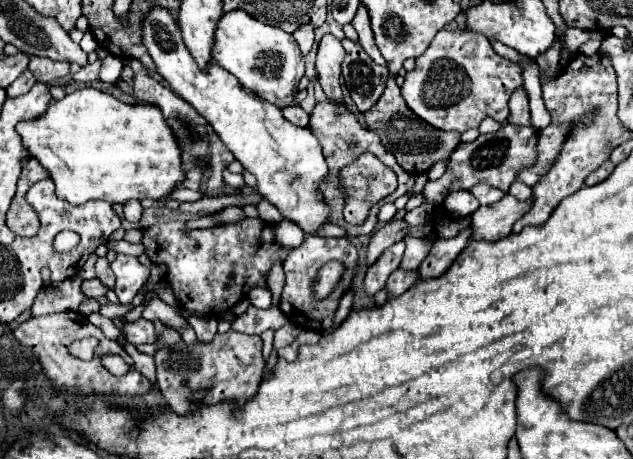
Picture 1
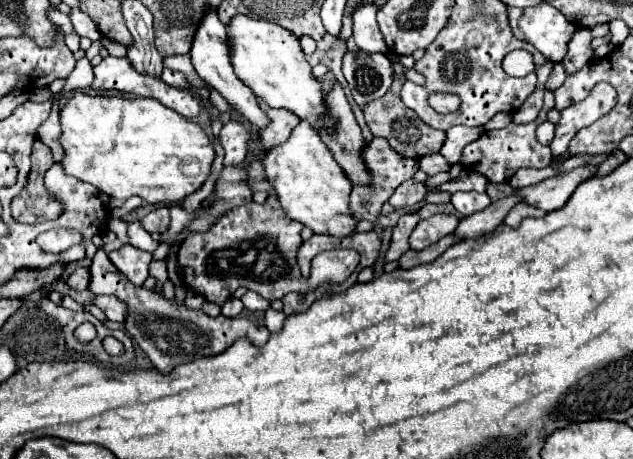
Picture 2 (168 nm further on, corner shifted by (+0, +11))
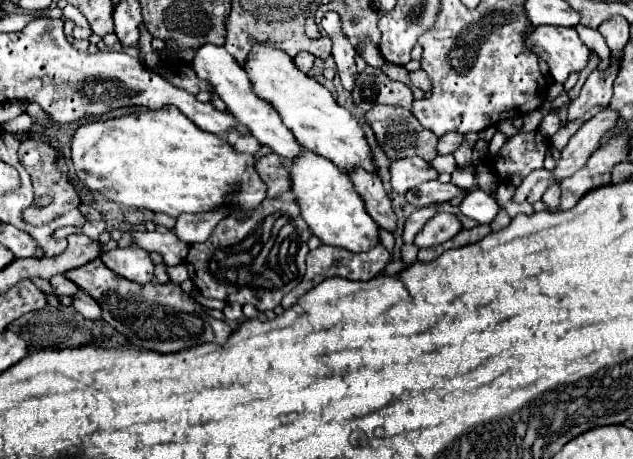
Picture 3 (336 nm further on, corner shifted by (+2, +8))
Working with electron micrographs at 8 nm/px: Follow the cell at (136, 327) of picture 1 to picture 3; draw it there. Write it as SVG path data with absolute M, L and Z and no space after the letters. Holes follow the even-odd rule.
M78 290L76 294L74 294L74 308L84 316L84 318L88 318L88 320L100 320L102 318L102 310L100 310L100 306L98 306L98 302L92 298L92 296L88 296L84 290Z

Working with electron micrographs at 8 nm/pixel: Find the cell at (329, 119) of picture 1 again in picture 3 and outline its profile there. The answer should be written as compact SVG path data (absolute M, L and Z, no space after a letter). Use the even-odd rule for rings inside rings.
M406 158L406 160L394 160L390 164L390 182L394 192L404 194L410 188L416 188L422 182L436 180L436 172L430 168L426 160L418 158Z

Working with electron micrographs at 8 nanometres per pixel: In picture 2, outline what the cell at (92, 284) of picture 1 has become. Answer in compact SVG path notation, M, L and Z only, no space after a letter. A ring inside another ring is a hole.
M76 267L76 269L68 275L66 285L68 285L70 289L76 289L76 291L88 289L88 267Z

